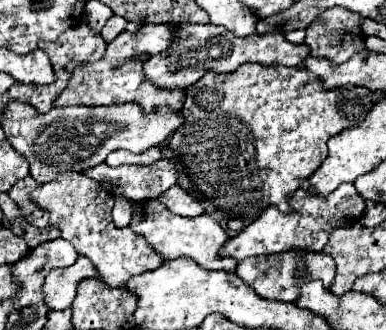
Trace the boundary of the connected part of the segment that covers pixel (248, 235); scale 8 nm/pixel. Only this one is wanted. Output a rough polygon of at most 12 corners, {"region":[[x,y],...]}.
{"region":[[354,184],[318,196],[298,188],[292,212],[266,208],[222,256],[322,250],[360,220]]}

